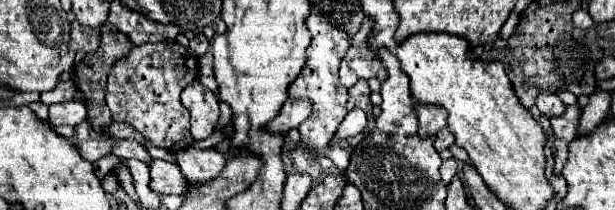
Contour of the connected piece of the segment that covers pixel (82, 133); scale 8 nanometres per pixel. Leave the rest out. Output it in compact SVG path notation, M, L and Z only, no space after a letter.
M87 118L79 126L75 126L75 144L79 146L81 156L89 162L95 162L95 160L111 154L115 142L117 142L117 138L103 136L103 134L95 132L93 128L89 128Z

